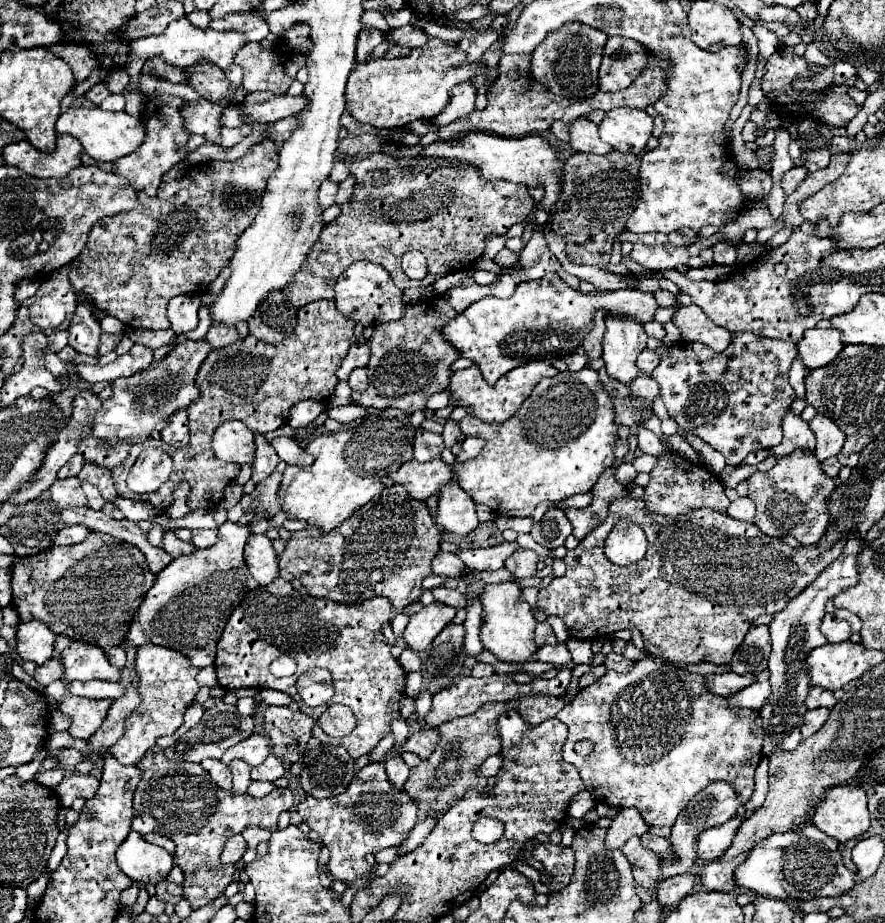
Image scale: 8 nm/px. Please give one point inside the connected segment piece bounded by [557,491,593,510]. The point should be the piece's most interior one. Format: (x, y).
(581, 500)

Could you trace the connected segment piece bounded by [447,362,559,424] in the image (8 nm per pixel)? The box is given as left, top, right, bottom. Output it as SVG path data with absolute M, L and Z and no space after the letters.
M533 362L533 364L523 364L521 368L515 368L513 372L507 372L505 376L501 376L501 380L497 380L497 384L489 386L483 378L483 374L479 372L477 366L471 366L467 370L457 370L455 376L451 376L451 384L449 384L449 392L459 398L459 406L469 406L473 410L473 414L481 416L481 420L489 422L489 424L501 424L505 420L509 420L521 406L523 400L529 398L531 390L535 388L535 384L541 378L549 378L549 376L557 376L559 370L549 366L549 364L541 364L541 362Z

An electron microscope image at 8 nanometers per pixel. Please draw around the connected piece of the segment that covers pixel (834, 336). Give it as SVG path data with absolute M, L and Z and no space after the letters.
M813 328L805 332L801 344L797 344L797 354L809 370L815 370L831 364L843 348L845 344L841 342L839 330Z

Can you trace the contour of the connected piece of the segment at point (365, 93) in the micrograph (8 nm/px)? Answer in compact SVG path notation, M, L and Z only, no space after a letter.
M433 36L425 46L411 48L403 58L371 60L365 66L355 66L347 80L347 108L357 122L377 130L397 130L415 120L433 120L451 100L451 90L461 82L471 82L477 90L491 88L491 68L485 62L465 62L467 52L461 52L457 42L443 42Z

